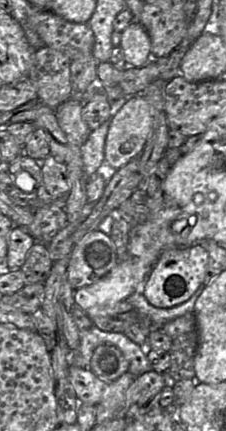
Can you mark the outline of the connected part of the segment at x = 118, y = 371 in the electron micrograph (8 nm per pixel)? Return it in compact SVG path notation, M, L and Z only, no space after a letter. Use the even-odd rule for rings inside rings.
M100 345L94 350L88 369L105 383L111 383L128 371L129 362L116 346Z

